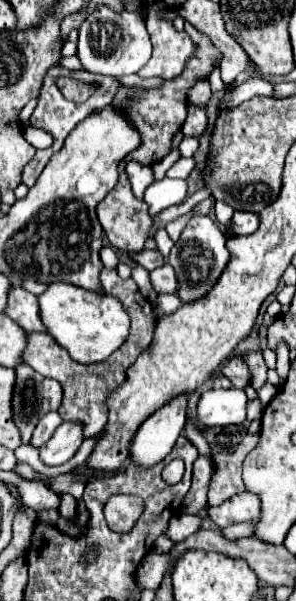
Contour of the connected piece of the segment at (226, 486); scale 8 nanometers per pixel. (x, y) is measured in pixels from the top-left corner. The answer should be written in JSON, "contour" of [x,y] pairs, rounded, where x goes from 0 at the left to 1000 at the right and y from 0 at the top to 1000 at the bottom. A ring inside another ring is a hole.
{"contour":[[[828,725],[814,742],[794,752],[780,755],[753,752],[720,759],[740,772],[740,782],[720,785],[720,795],[706,805],[706,842],[753,839],[774,825],[828,815],[828,805],[814,795],[814,772],[828,759],[861,745],[861,739],[868,739],[868,725]]]}

